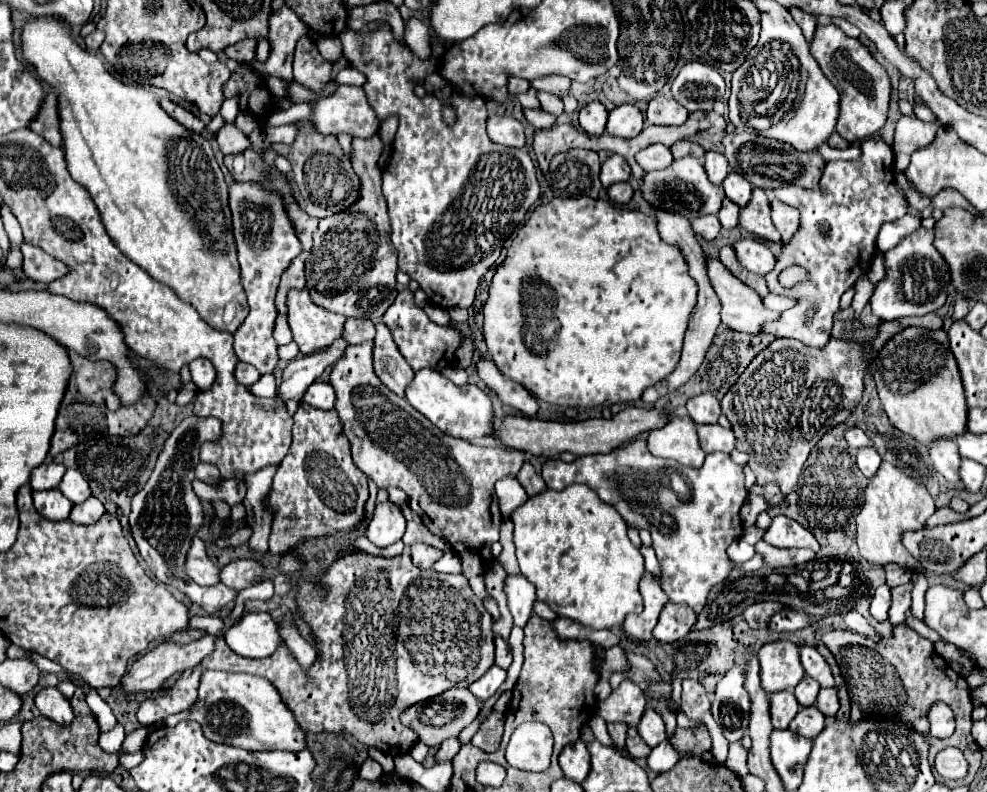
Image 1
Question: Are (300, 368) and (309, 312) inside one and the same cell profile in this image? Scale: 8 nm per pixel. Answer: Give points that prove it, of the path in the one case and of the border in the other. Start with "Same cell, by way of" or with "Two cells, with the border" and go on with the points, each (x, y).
Two cells, with the border (301, 355), (307, 356), (310, 354), (323, 352), (324, 350), (327, 350), (336, 340), (339, 340), (342, 337)

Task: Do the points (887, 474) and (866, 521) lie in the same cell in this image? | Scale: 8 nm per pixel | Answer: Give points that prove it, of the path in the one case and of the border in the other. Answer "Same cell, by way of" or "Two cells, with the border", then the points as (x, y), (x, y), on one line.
Same cell, by way of (873, 496)

